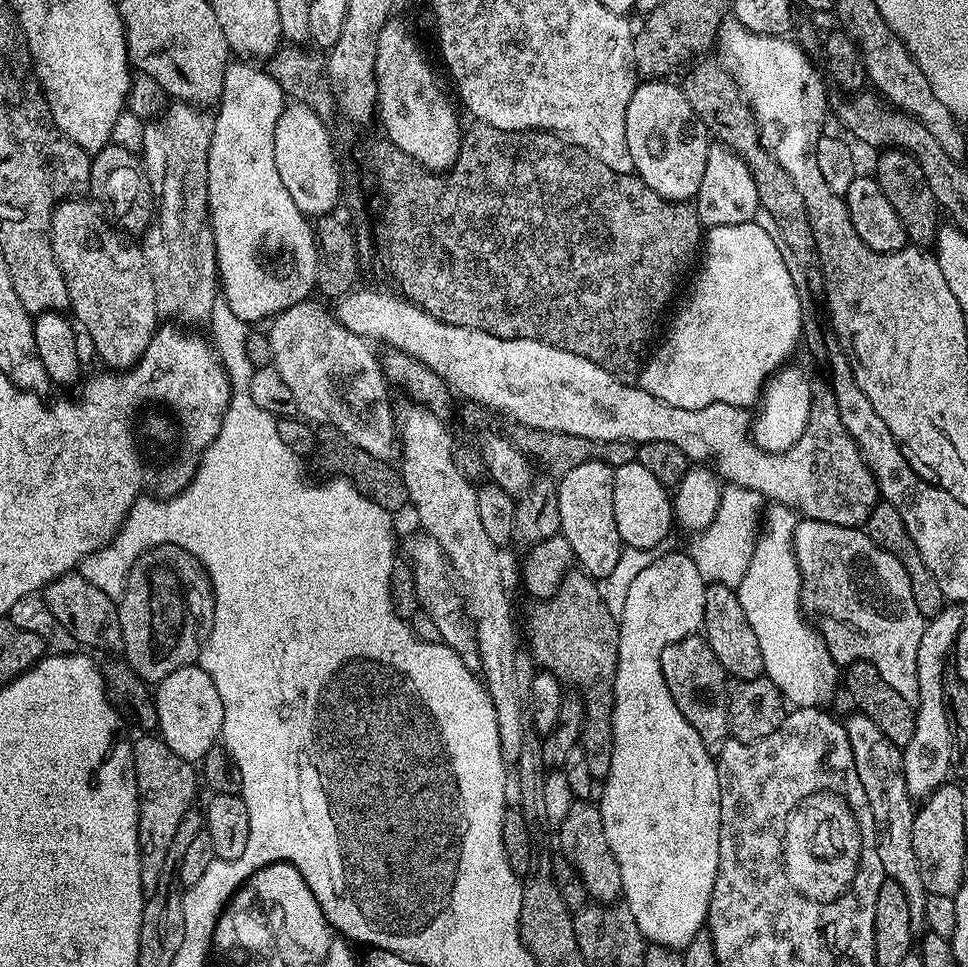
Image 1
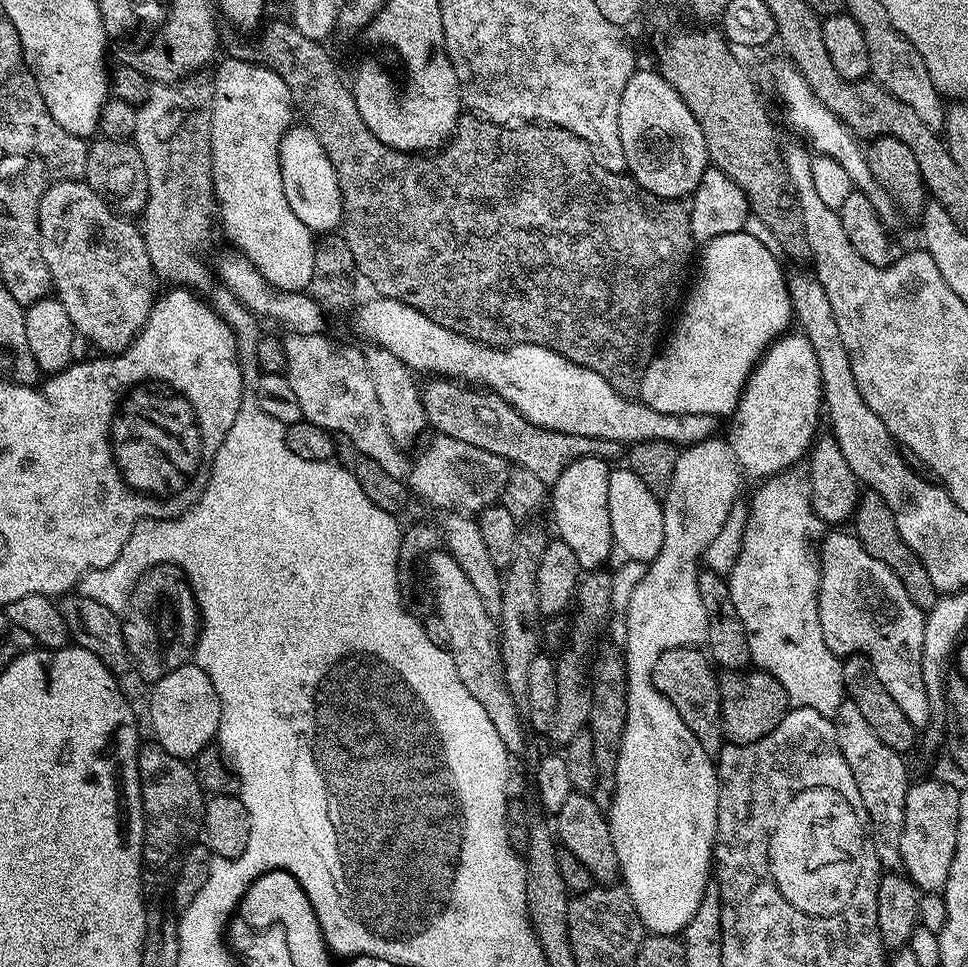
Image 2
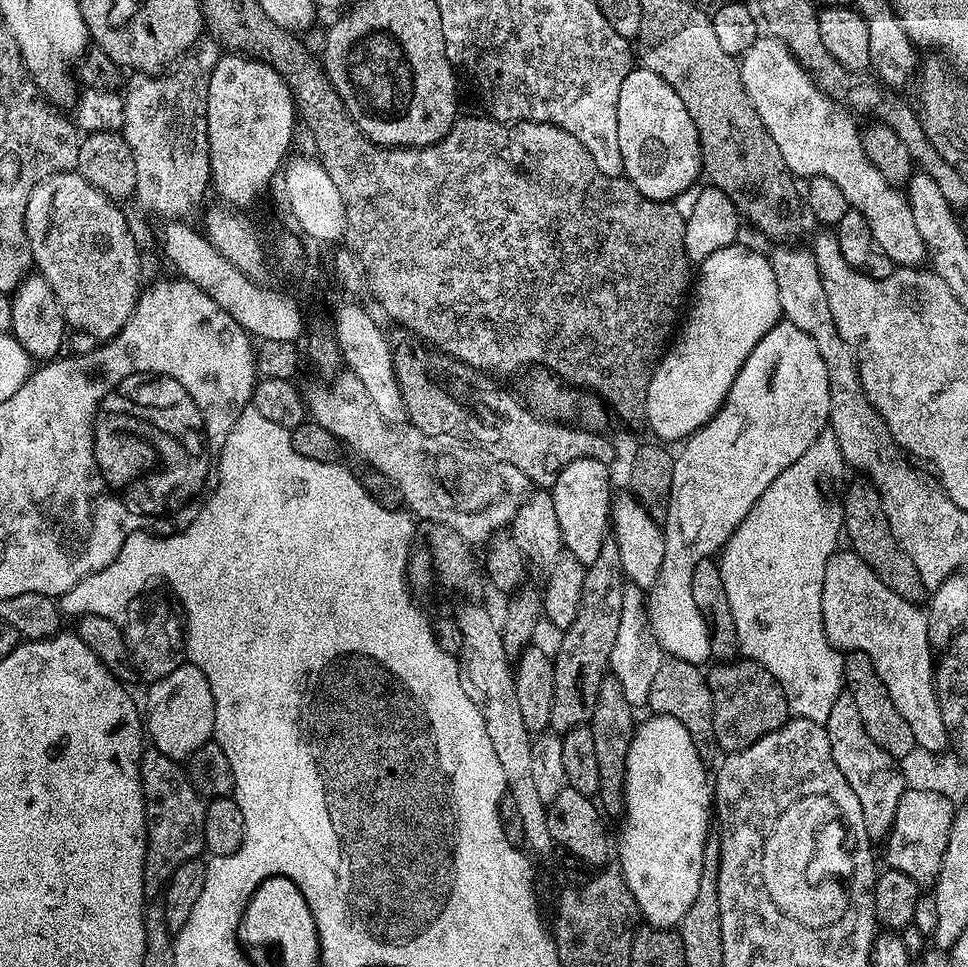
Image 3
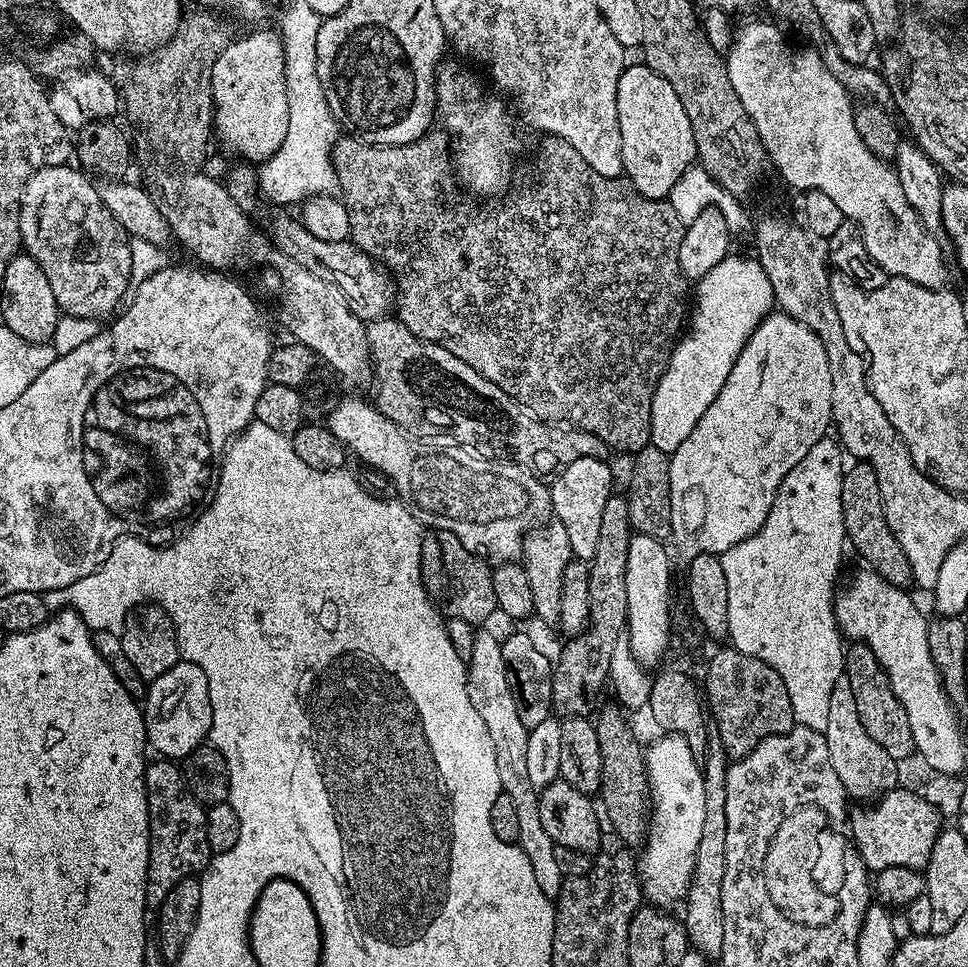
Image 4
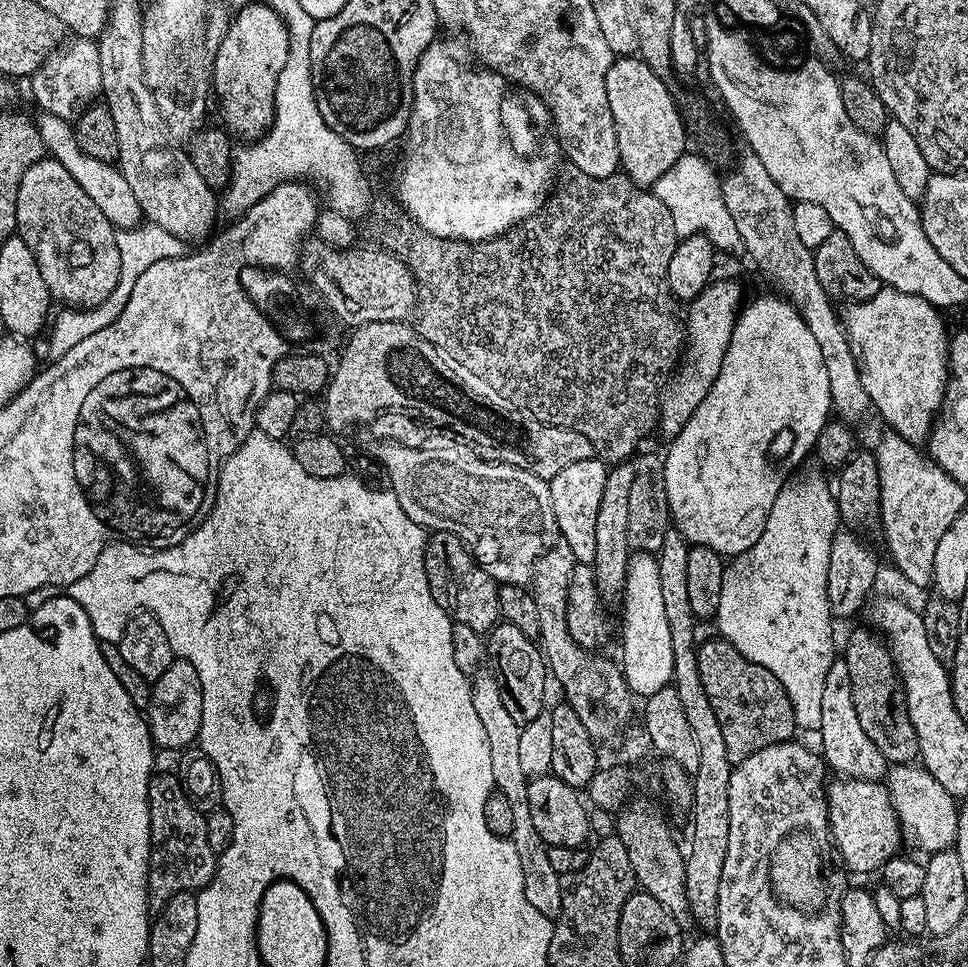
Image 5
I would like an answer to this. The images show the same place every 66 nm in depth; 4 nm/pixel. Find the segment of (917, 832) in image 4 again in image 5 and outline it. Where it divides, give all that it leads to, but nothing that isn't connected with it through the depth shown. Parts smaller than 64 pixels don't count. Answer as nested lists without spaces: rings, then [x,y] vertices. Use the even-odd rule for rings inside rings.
[[[836,778],[826,788],[828,832],[840,860],[852,872],[883,869],[884,863],[901,851],[900,821],[892,808],[892,798],[883,783],[875,780]]]

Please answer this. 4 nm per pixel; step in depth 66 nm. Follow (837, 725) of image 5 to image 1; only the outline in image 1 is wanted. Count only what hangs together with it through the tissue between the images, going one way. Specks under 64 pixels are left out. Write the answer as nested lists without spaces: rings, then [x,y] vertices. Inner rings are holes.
[[[859,710],[853,711],[853,716],[849,720],[845,719],[843,725],[854,754],[854,766],[858,770],[858,778],[862,778],[862,790],[866,790],[866,802],[870,802],[870,814],[874,814],[876,849],[878,858],[882,861],[882,870],[887,879],[902,886],[906,902],[910,904],[910,923],[913,929],[923,929],[924,907],[930,893],[924,888],[922,874],[918,870],[918,860],[914,858],[912,826],[916,814],[914,800],[908,795],[904,777],[904,753]]]

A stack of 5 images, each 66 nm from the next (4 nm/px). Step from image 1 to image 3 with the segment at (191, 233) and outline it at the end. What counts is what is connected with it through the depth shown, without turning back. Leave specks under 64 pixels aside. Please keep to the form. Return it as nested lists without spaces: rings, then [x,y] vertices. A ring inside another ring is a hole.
[[[204,38],[180,57],[163,74],[140,74],[124,96],[126,118],[122,135],[134,154],[137,197],[148,203],[152,212],[176,222],[207,192],[210,192],[212,167],[206,126],[206,102],[210,74],[222,55],[215,40]]]

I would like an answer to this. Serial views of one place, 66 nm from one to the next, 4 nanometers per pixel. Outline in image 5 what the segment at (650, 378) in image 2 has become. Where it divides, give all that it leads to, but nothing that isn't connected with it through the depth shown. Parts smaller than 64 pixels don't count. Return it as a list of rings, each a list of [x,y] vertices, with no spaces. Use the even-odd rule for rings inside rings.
[[[718,280],[709,283],[708,287],[703,288],[695,300],[687,305],[686,347],[660,404],[658,424],[661,429],[664,427],[668,431],[669,437],[677,436],[683,430],[690,414],[698,410],[698,402],[706,398],[710,386],[716,381],[716,375],[730,346],[736,318],[742,311],[739,286],[732,280]]]

